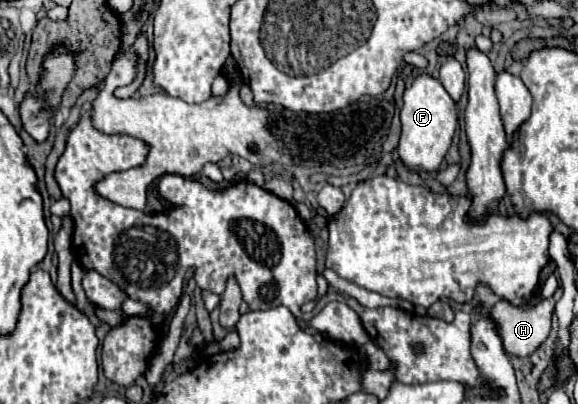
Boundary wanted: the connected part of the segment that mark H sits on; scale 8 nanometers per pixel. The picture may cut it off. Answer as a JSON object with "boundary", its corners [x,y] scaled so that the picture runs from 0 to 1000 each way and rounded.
{"boundary":[[[952,735],[907,765],[886,760],[879,745],[862,745],[848,765],[848,785],[855,785],[869,854],[882,884],[913,884],[941,849],[952,824],[962,745],[962,735]]]}

